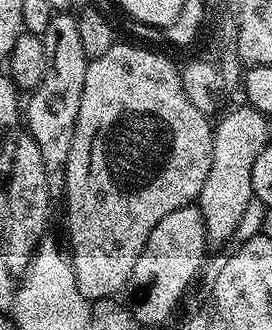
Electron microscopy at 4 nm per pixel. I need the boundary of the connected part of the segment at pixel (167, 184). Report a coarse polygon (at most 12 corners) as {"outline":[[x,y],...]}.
{"outline":[[91,60],[64,166],[89,301],[119,296],[154,225],[195,204],[213,124],[180,67]]}

